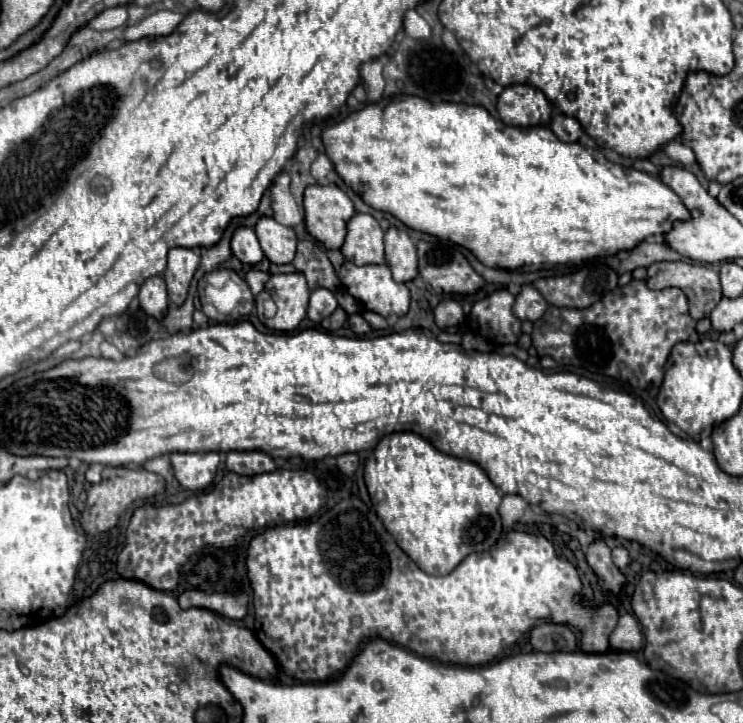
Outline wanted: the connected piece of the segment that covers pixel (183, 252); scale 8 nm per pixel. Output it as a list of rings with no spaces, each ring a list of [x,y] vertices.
[[[173,247],[169,251],[169,261],[167,261],[167,269],[165,269],[165,283],[167,283],[167,291],[169,291],[169,299],[175,305],[181,305],[187,297],[187,289],[189,283],[199,267],[199,255],[191,249],[185,247]]]

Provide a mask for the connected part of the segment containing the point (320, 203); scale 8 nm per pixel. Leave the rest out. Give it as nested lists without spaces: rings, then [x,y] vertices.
[[[309,185],[303,207],[307,231],[327,249],[341,249],[345,225],[355,215],[351,199],[337,185]]]

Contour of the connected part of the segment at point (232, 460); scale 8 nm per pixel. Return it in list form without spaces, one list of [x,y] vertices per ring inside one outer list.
[[[231,451],[227,453],[227,469],[239,475],[257,475],[271,473],[277,469],[277,465],[263,451]]]

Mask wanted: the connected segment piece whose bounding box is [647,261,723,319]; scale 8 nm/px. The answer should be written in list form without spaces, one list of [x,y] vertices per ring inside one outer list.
[[[661,261],[647,269],[647,285],[651,289],[679,287],[689,299],[689,311],[693,319],[709,315],[711,309],[721,301],[719,273],[711,265],[683,263],[683,261]]]

